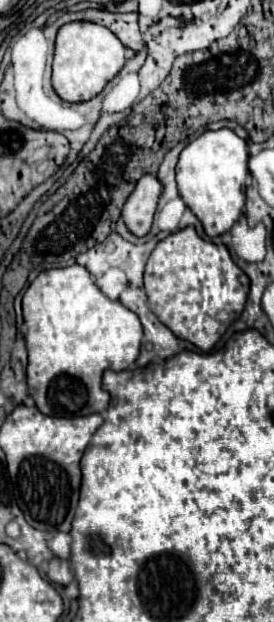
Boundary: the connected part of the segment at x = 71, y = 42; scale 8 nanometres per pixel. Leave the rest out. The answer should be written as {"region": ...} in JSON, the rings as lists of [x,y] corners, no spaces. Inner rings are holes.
{"region":[[[68,22],[56,36],[52,86],[64,102],[86,102],[104,90],[104,86],[124,68],[124,62],[126,48],[108,28],[92,22]]]}

